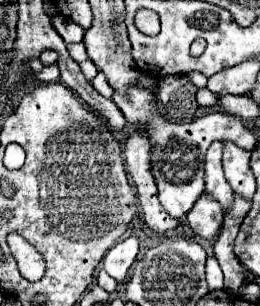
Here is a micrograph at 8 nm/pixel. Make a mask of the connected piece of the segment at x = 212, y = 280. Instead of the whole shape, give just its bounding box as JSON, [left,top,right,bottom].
[205,258,223,290]

